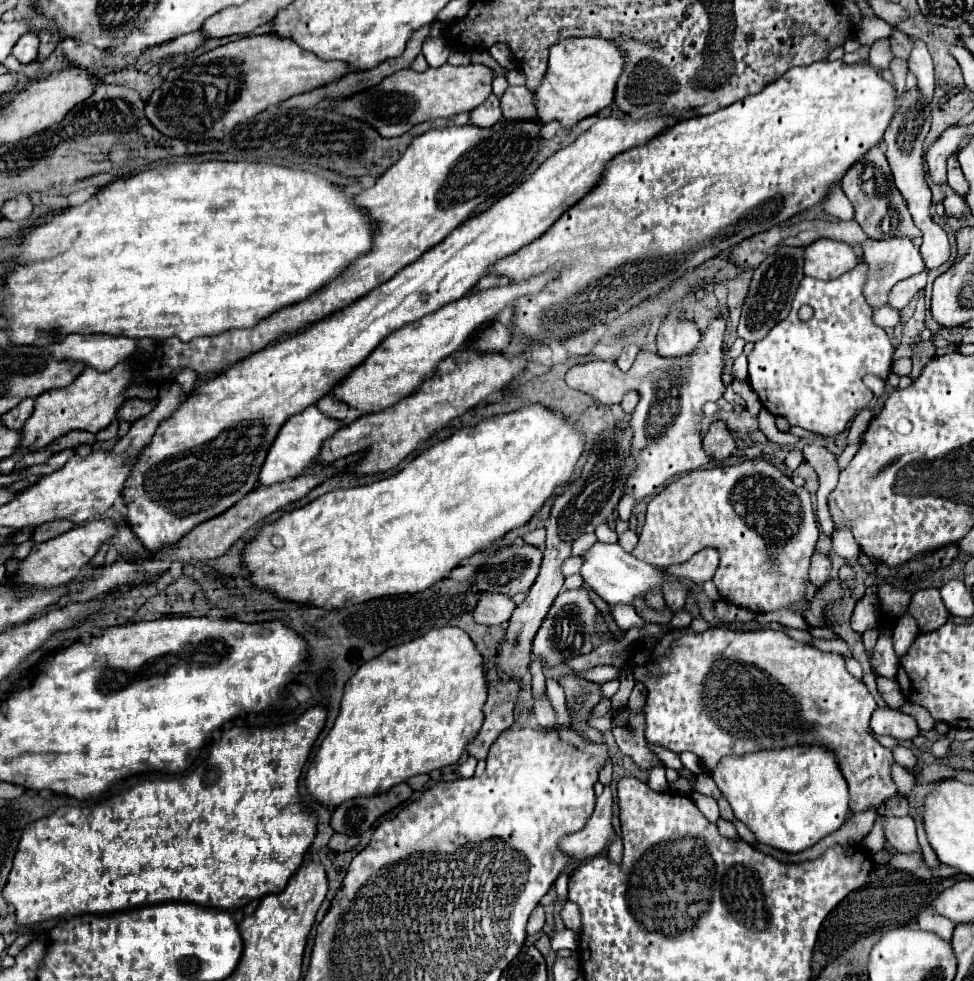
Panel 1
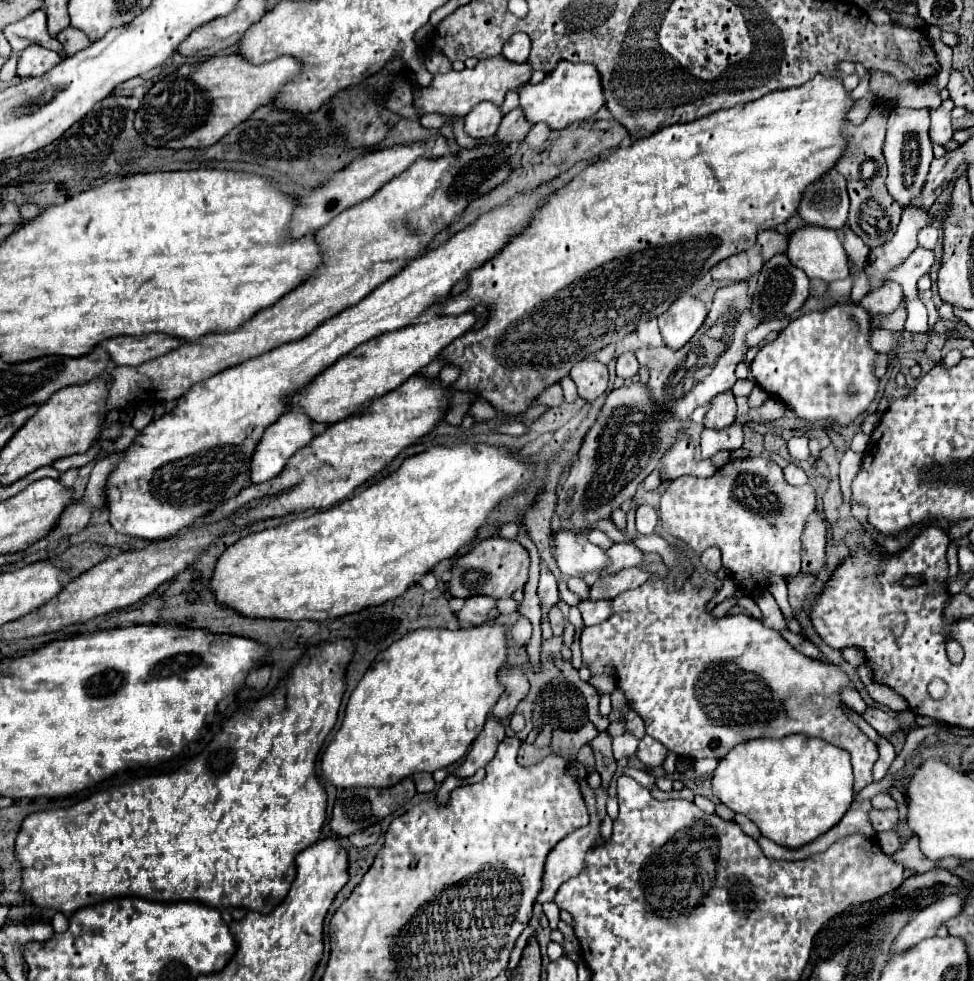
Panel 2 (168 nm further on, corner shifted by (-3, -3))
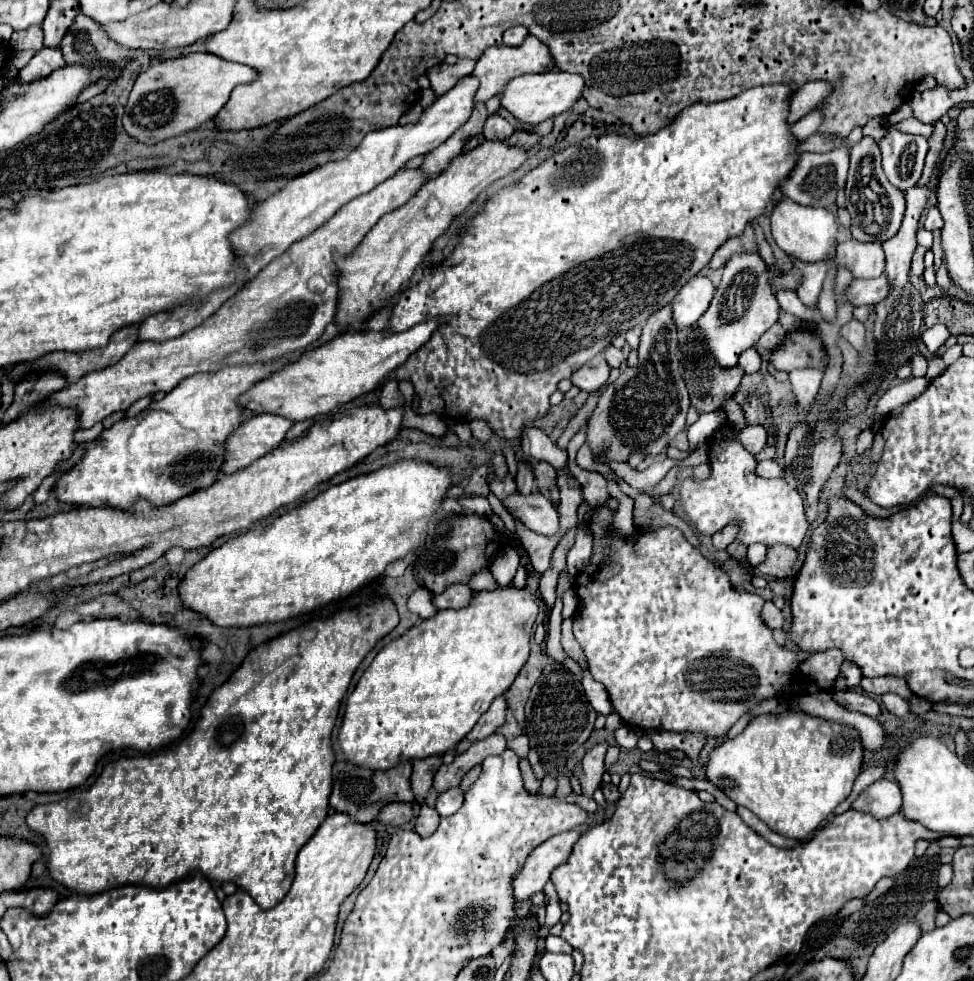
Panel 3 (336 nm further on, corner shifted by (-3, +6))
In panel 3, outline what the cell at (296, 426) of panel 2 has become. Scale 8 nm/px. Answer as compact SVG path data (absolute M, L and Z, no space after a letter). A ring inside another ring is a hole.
M254 414L248 418L228 440L228 462L224 462L224 472L236 474L258 458L264 458L284 442L292 424L292 420L278 414Z

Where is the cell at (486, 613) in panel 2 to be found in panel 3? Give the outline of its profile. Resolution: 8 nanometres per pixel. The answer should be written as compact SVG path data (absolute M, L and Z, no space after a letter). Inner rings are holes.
M456 584L444 590L444 594L434 596L434 604L444 610L444 608L466 608L472 602L472 588L466 584Z

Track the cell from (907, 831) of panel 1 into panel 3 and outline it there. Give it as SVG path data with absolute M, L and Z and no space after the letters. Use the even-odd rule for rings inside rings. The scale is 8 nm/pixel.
M878 780L876 784L870 784L854 802L852 808L872 814L874 818L888 818L896 812L900 812L902 806L902 794L900 786L890 780Z

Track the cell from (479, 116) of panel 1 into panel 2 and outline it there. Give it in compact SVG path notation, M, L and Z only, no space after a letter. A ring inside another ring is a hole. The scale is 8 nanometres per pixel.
M480 103L466 115L464 129L474 139L486 139L494 137L500 121L502 121L500 107L494 107L492 103Z

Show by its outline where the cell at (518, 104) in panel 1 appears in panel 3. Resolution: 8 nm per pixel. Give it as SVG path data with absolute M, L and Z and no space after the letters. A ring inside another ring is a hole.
M492 114L492 118L488 118L488 122L486 122L486 126L484 126L484 138L486 140L506 140L508 136L512 136L516 130L514 130L514 126L508 122L508 120L504 120L502 116L498 116L498 114Z

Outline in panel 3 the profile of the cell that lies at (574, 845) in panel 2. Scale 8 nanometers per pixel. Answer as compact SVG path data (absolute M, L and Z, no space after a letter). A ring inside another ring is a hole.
M570 830L558 834L556 838L548 838L544 846L538 846L532 852L532 858L528 858L528 862L524 864L524 870L520 870L520 874L516 876L514 882L516 900L530 900L534 894L542 892L544 884L550 880L552 870L568 860L578 838L580 834L576 830Z

